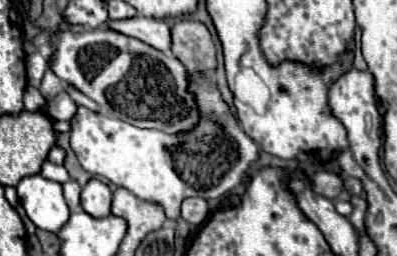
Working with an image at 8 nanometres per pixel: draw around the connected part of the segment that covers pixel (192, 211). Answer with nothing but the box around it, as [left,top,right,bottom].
[181,197,209,227]

